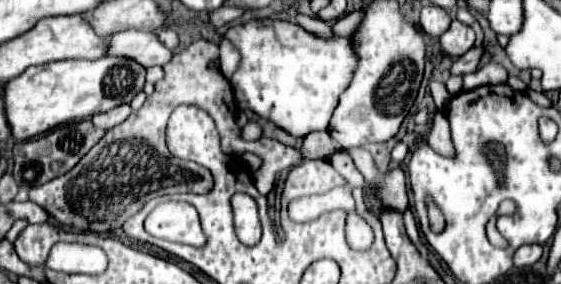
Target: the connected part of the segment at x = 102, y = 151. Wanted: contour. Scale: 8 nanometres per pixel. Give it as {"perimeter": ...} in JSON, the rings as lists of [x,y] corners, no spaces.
{"perimeter":[[[197,40],[189,48],[183,48],[173,56],[169,64],[163,66],[165,78],[155,84],[153,96],[147,98],[141,110],[133,112],[123,124],[111,128],[87,154],[79,160],[79,164],[67,174],[53,178],[51,182],[31,188],[29,200],[37,202],[45,208],[61,226],[85,232],[91,230],[95,234],[111,232],[121,228],[127,218],[137,214],[147,200],[165,194],[177,192],[193,192],[205,194],[213,188],[213,174],[199,166],[187,162],[187,168],[169,152],[165,142],[165,128],[171,112],[179,104],[197,104],[205,108],[221,134],[221,148],[225,154],[245,154],[250,152],[263,159],[265,175],[252,175],[255,187],[261,195],[267,195],[273,188],[278,174],[284,169],[293,168],[303,160],[327,158],[335,154],[339,148],[335,140],[327,132],[313,132],[303,138],[301,150],[282,144],[281,142],[261,137],[261,140],[249,142],[241,138],[241,128],[235,122],[235,104],[233,92],[221,70],[213,66],[213,60],[219,56],[219,48],[213,42]]]}

